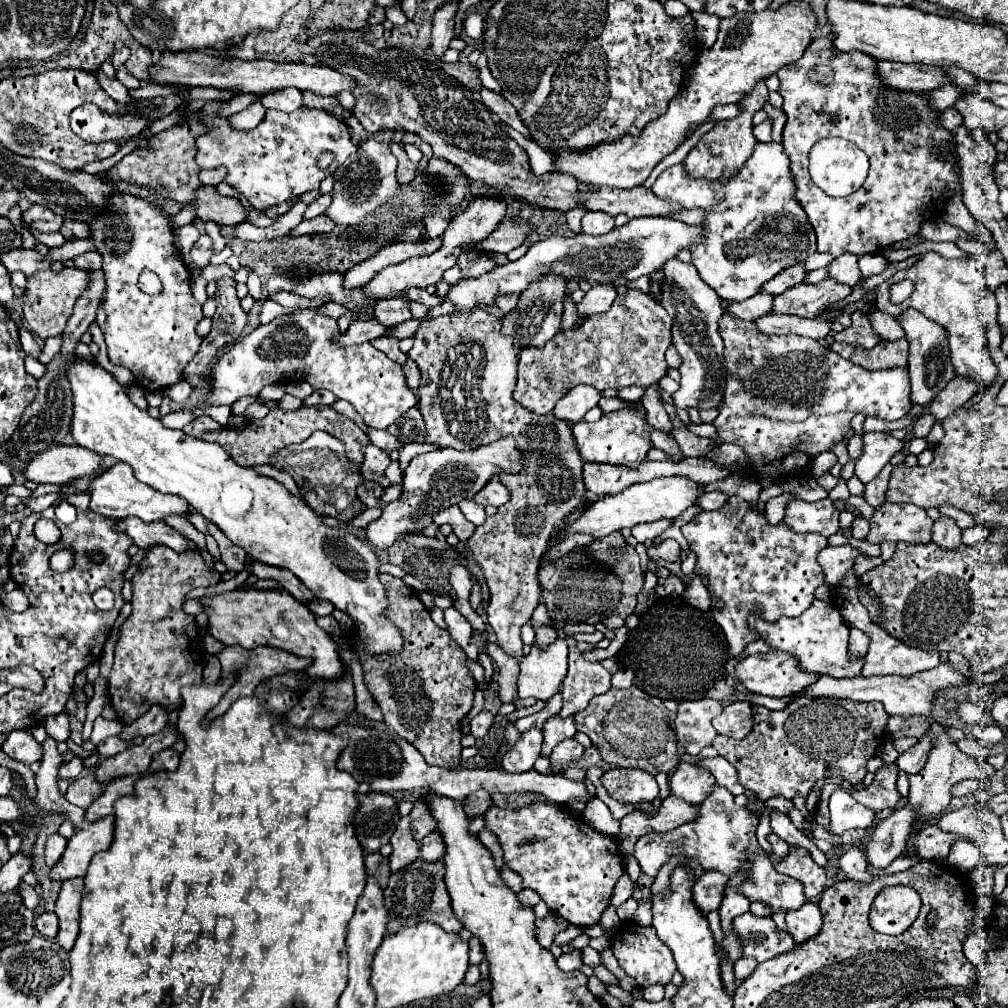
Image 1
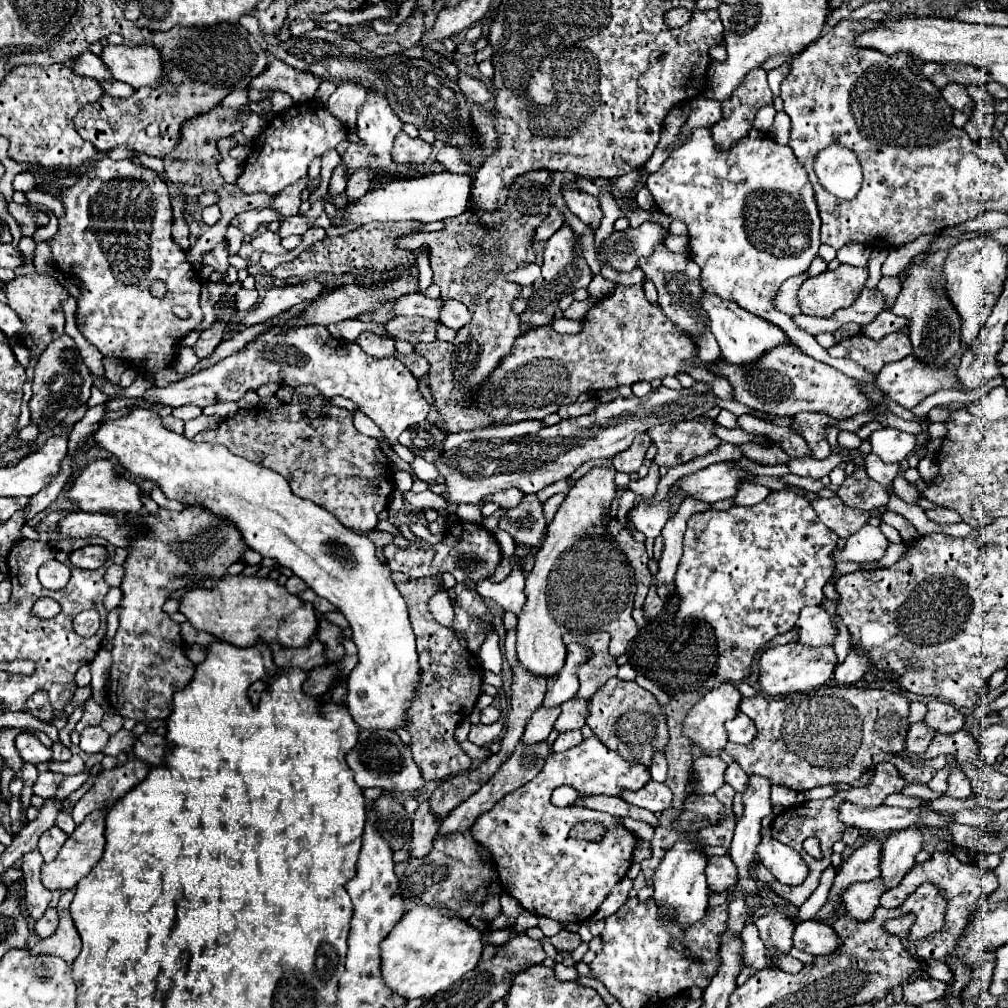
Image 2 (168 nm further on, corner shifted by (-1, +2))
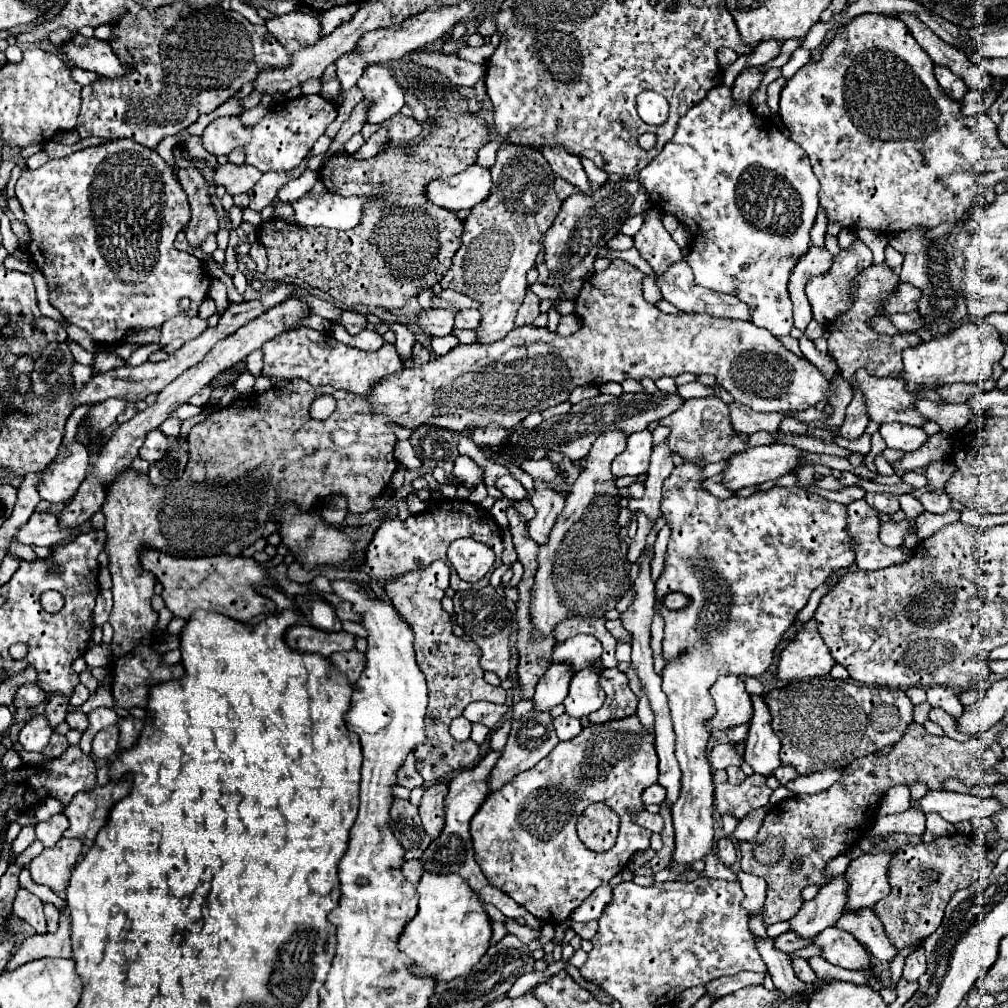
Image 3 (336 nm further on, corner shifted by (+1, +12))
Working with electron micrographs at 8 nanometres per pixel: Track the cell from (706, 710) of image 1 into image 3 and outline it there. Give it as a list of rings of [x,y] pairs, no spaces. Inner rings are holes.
[[[723,675],[713,683],[709,689],[711,697],[715,701],[715,715],[705,721],[705,727],[709,727],[711,733],[725,731],[733,725],[747,723],[753,717],[753,705],[751,697],[745,691],[745,685],[735,675]]]

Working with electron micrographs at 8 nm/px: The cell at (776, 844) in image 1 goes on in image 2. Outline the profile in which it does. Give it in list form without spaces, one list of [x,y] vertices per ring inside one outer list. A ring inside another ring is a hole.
[[[761,829],[761,843],[757,845],[757,859],[783,885],[799,885],[807,877],[807,865],[797,851],[775,841],[769,829]]]

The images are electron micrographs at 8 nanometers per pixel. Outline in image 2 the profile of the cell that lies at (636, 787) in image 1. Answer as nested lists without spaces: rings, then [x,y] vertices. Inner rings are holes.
[[[649,781],[643,789],[639,789],[635,793],[623,793],[623,799],[635,807],[647,809],[651,813],[659,813],[671,805],[673,793],[665,783]]]

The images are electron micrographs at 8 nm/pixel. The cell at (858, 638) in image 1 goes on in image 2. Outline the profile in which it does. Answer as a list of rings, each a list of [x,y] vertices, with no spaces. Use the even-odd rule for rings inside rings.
[[[849,653],[847,659],[835,667],[833,677],[839,685],[857,685],[865,671],[867,671],[865,657],[861,657],[859,653]]]

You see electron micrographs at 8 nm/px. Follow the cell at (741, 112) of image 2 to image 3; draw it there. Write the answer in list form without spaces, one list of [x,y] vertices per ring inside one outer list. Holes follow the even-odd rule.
[[[745,67],[735,83],[733,83],[733,89],[731,89],[731,97],[735,103],[749,103],[751,95],[759,89],[761,85],[761,79],[763,79],[763,71],[761,67]]]

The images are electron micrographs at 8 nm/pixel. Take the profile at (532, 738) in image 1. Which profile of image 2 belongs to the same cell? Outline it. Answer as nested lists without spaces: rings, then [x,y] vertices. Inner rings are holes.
[[[541,705],[533,713],[533,717],[529,719],[529,723],[525,727],[525,735],[523,735],[521,741],[527,743],[527,745],[531,745],[531,743],[539,743],[545,737],[549,737],[551,729],[553,729],[553,725],[555,725],[555,721],[559,717],[559,713],[561,713],[559,707],[543,707]]]

